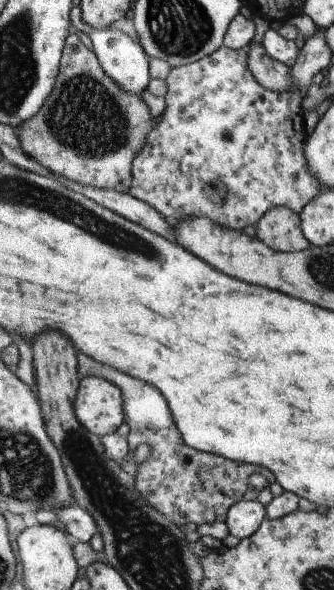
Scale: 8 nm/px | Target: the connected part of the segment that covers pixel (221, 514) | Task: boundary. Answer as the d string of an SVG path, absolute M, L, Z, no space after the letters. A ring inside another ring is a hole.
M79 352L78 374L81 378L105 378L121 388L125 398L125 420L130 426L128 435L130 454L141 444L147 444L151 448L151 456L139 464L135 474L139 494L155 510L159 510L159 514L165 514L177 526L186 526L189 523L199 526L225 521L229 510L241 501L247 492L251 474L262 474L267 479L268 485L275 482L275 476L261 466L235 462L213 453L191 448L184 441L178 426L175 426L169 406L155 386L131 378L127 374L121 374L111 366L97 364L93 358L81 352Z

